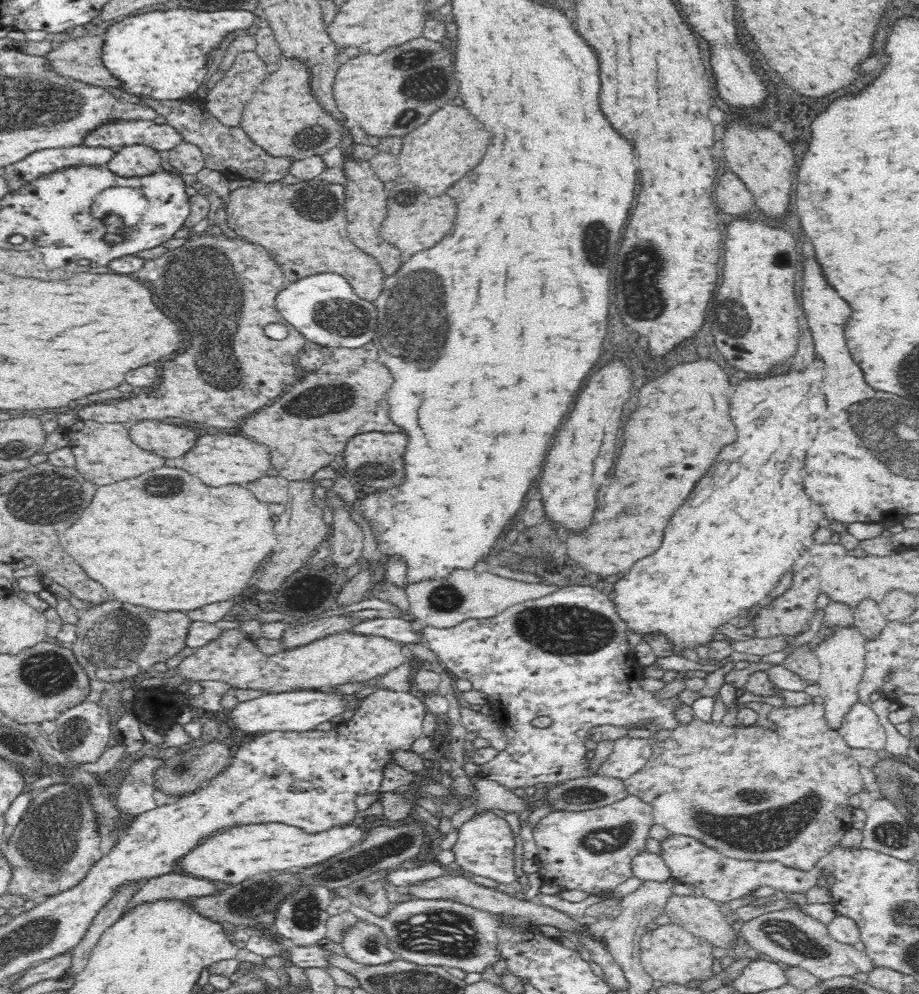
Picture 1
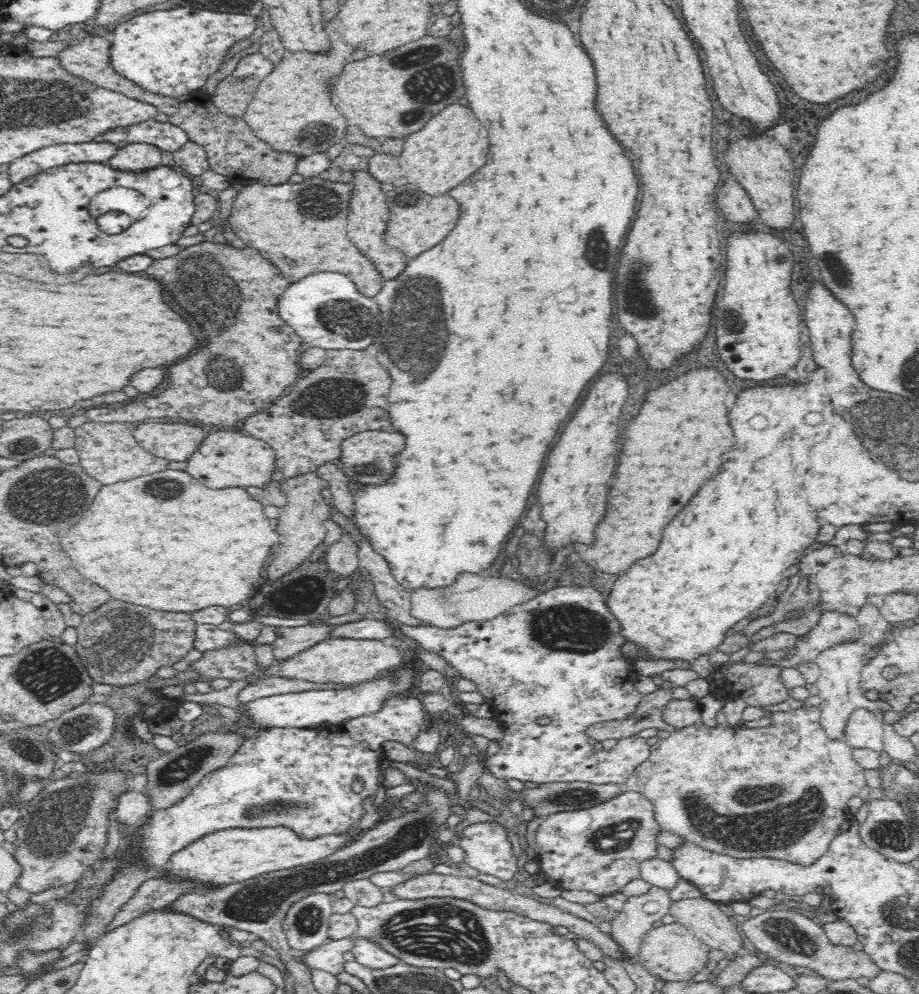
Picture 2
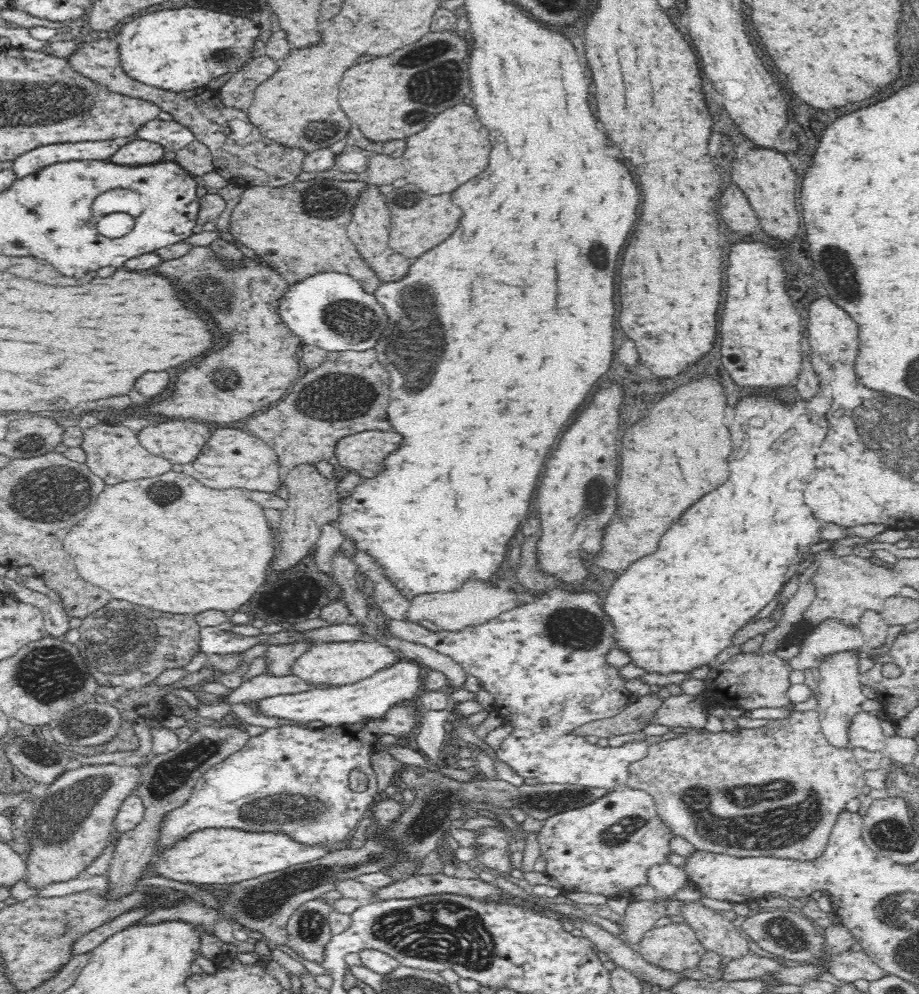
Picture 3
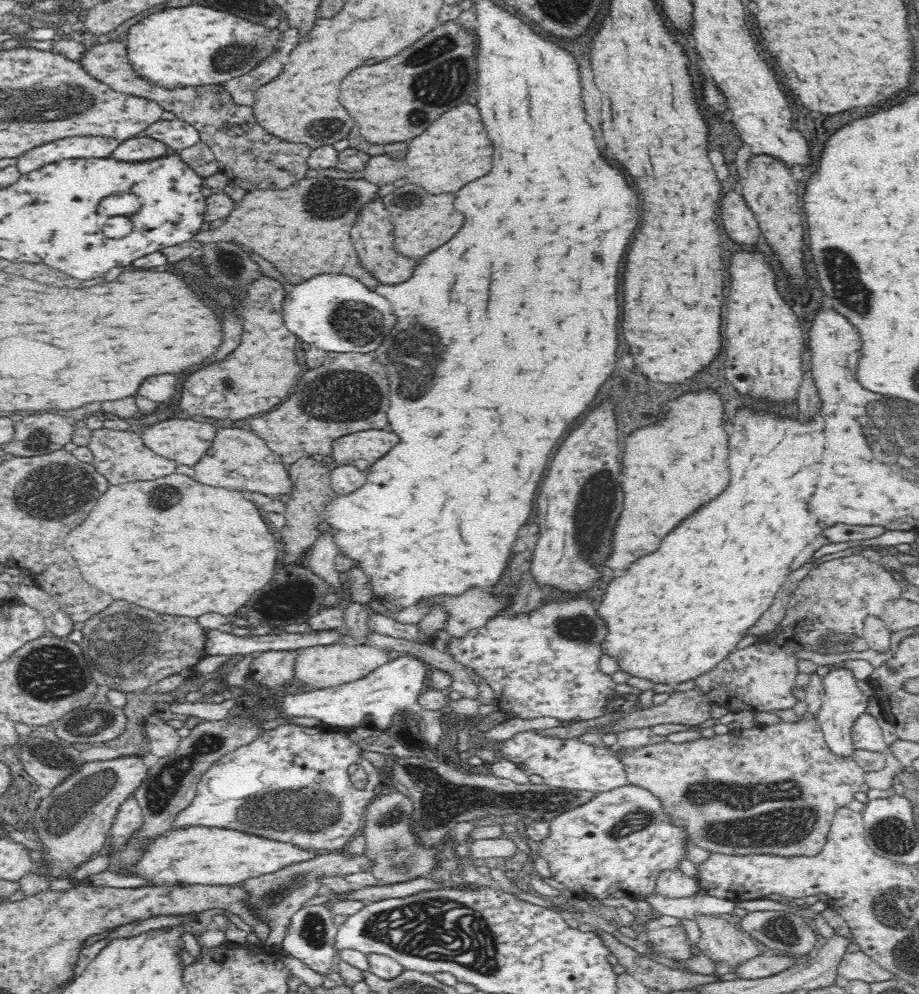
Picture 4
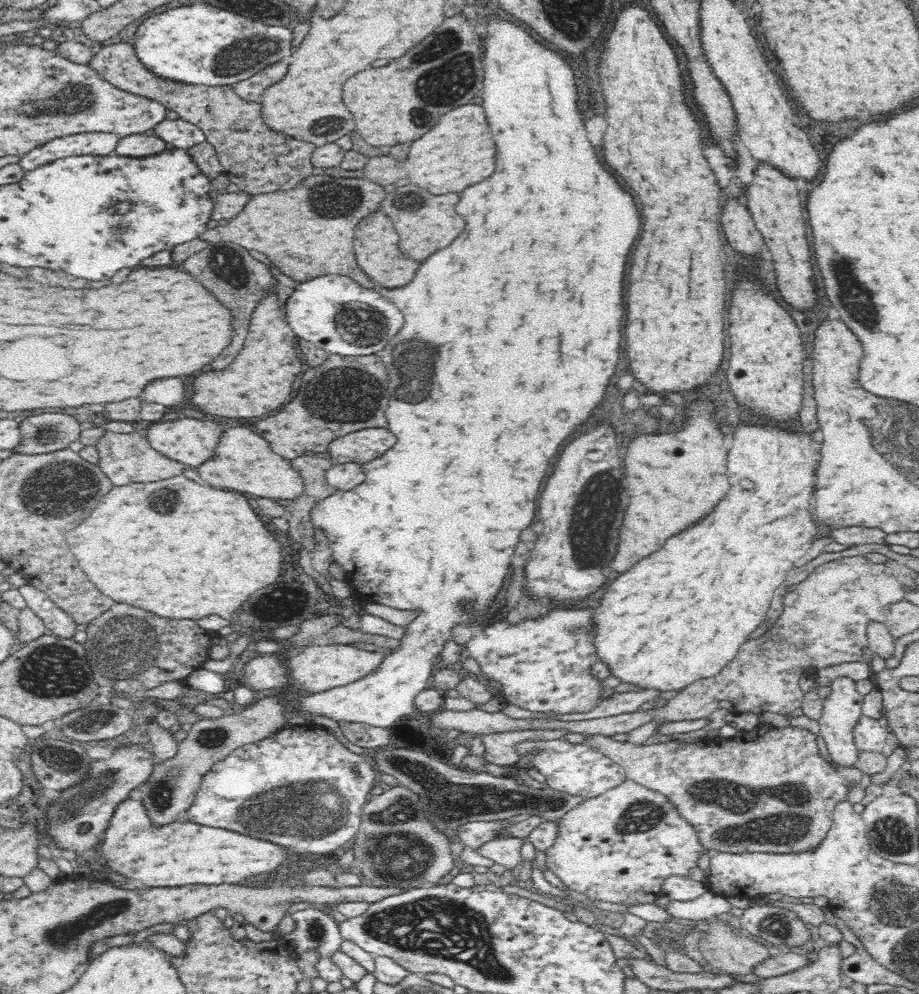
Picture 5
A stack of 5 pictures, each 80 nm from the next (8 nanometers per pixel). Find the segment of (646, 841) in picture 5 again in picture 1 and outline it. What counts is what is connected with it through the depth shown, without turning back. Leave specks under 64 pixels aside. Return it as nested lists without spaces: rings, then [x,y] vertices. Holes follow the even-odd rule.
[[[628,796],[613,804],[578,813],[552,811],[533,826],[539,873],[546,882],[589,894],[613,890],[632,878],[631,859],[646,848],[648,828],[654,824],[653,806]]]

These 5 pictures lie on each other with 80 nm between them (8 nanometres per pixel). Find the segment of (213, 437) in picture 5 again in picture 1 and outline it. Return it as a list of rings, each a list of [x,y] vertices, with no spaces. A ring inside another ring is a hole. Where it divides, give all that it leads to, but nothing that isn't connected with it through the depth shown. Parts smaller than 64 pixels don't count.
[[[157,420],[136,421],[128,425],[136,446],[166,458],[183,457],[200,436],[199,431]]]

